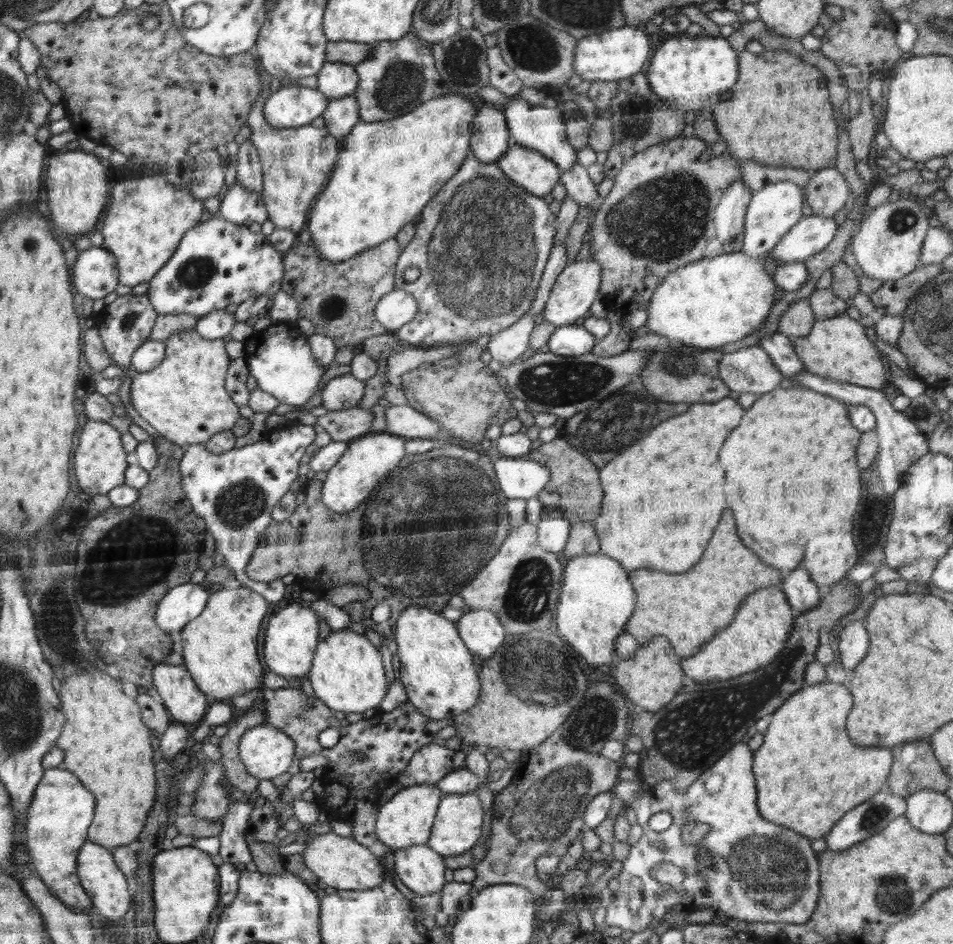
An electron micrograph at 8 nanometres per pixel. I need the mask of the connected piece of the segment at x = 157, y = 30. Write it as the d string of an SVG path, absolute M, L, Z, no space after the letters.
M164 2L160 6L152 6L152 10L149 5L145 5L142 11L147 14L152 12L152 17L151 15L149 17L151 18L151 24L154 24L154 30L144 31L141 29L145 24L138 20L139 10L124 8L118 14L108 18L98 17L95 20L35 23L23 30L23 36L29 38L31 43L40 51L40 65L44 67L47 76L60 86L63 94L62 103L68 110L72 123L71 128L76 134L94 141L97 145L111 146L114 150L125 154L127 160L134 162L134 164L142 164L142 162L160 164L162 166L162 174L172 170L172 172L178 174L178 178L180 176L186 178L186 184L188 184L190 182L188 178L192 178L192 160L201 152L216 150L218 144L226 145L236 136L236 132L244 126L246 118L249 118L254 104L261 96L260 61L258 61L258 57L253 50L234 54L233 56L214 56L206 54L205 51L187 43L185 37L177 30L176 23L172 22L168 6Z

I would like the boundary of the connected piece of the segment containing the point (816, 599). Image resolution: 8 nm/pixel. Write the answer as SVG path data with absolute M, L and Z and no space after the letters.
M802 567L786 572L780 582L780 588L784 591L795 617L816 608L821 602L824 590L811 579L807 570L802 570Z

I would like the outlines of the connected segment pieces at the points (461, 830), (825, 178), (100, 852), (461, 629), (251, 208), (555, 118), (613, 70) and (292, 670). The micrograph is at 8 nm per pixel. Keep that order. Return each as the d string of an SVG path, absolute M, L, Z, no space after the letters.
M476 792L464 794L445 794L440 800L438 813L427 845L444 856L454 856L470 850L482 835L484 812Z
M835 166L815 171L804 185L803 197L812 214L828 218L847 207L852 198L846 179Z
M92 841L85 843L86 850L82 850L82 858L77 858L77 874L82 874L82 882L86 882L86 891L92 896L94 904L92 910L108 920L120 918L126 914L130 906L126 878L117 866L116 860L112 860L112 854L106 847L94 844Z
M470 610L458 620L458 632L472 654L485 660L491 657L505 639L505 630L491 610Z
M238 182L228 189L219 210L222 218L245 227L254 222L262 225L269 219L262 194L251 191Z
M518 94L513 96L500 109L506 117L506 123L508 123L510 147L518 144L537 150L552 162L555 162L560 172L564 172L576 164L577 151L570 146L566 138L565 123L561 120L560 109L532 105Z
M624 25L602 34L593 34L581 38L576 45L573 67L575 73L580 74L584 80L592 81L617 81L628 78L644 66L650 56L650 43L640 26Z
M294 603L271 616L266 628L264 647L268 670L280 676L306 676L317 646L318 613L312 607L303 608L299 603Z

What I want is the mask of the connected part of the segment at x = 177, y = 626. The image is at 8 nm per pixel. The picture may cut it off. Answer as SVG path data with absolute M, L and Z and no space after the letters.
M182 584L162 598L157 606L157 625L167 633L181 632L190 621L204 612L208 592L198 584Z

